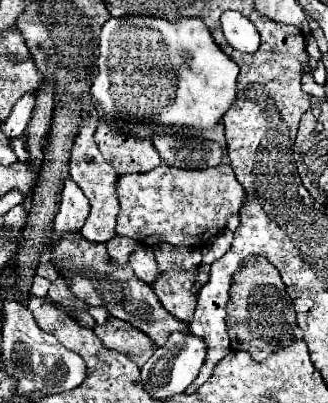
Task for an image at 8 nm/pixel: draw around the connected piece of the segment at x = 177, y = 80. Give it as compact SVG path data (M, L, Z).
M143 16L139 24L147 24L147 28L155 28L159 36L163 36L163 56L167 56L167 68L163 60L163 76L143 76L143 84L115 84L111 80L111 72L97 72L91 84L91 100L101 106L101 114L107 120L115 120L117 112L123 110L129 114L131 122L137 122L137 116L157 116L159 124L177 124L177 126L193 126L193 128L211 128L221 122L223 114L235 102L235 86L239 66L225 56L225 52L215 44L209 28L199 18L183 18L177 22L167 22L157 16Z

